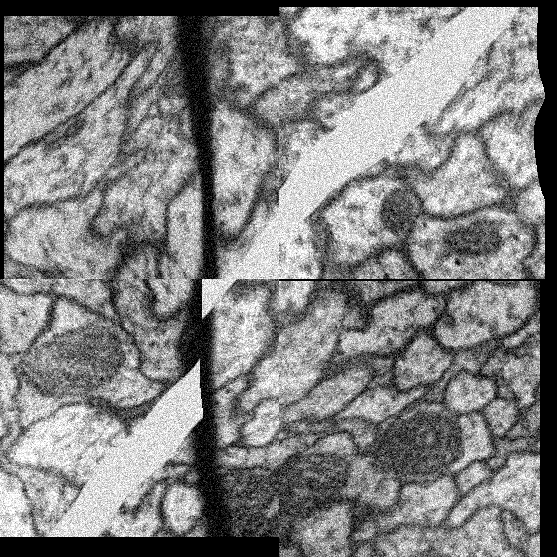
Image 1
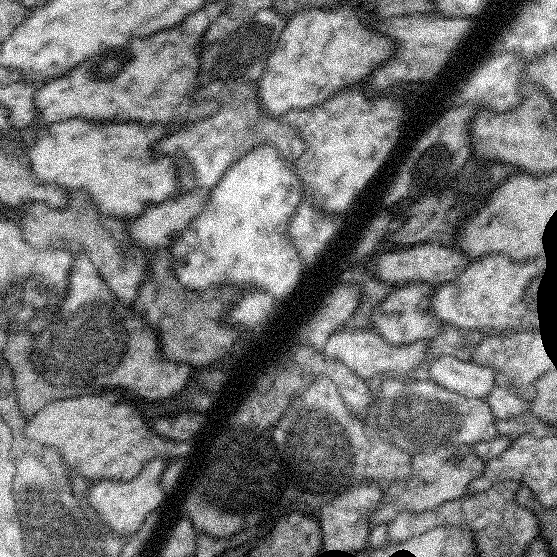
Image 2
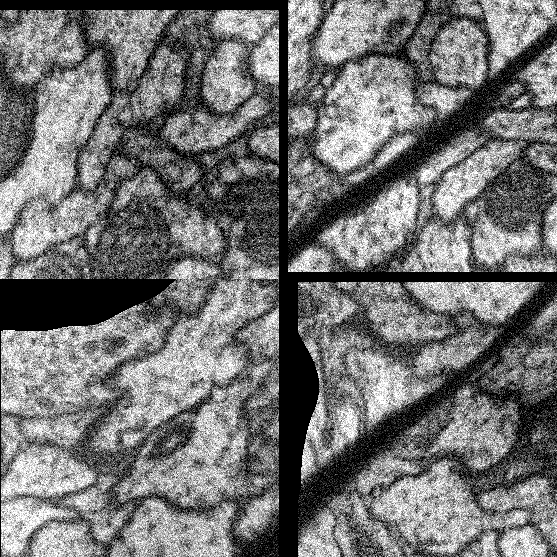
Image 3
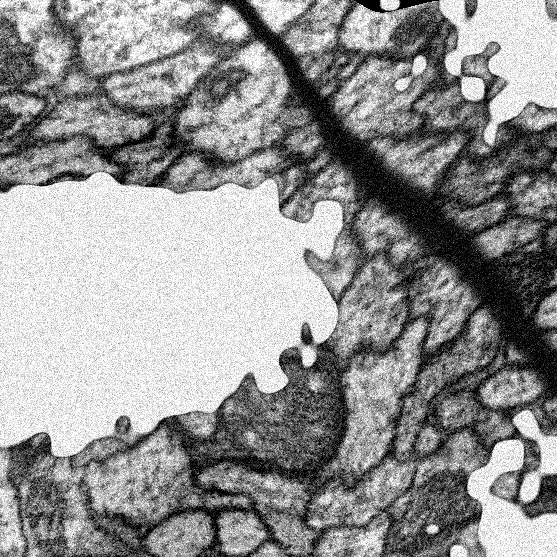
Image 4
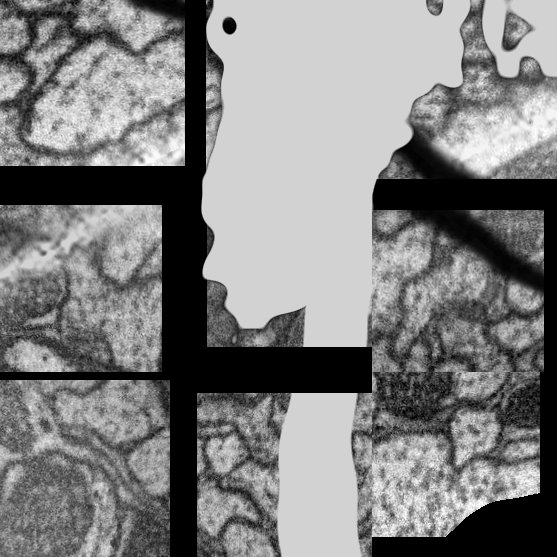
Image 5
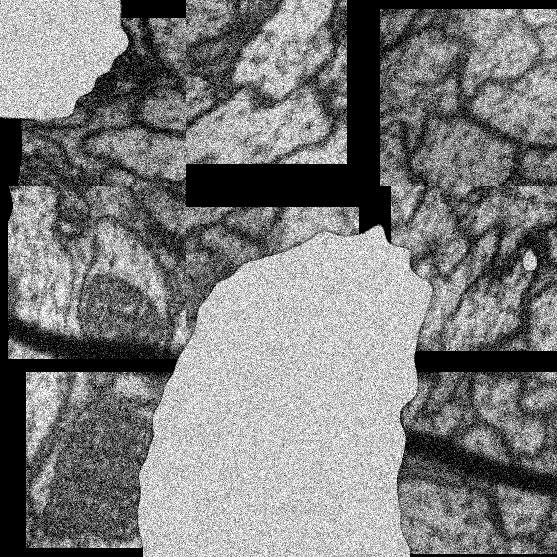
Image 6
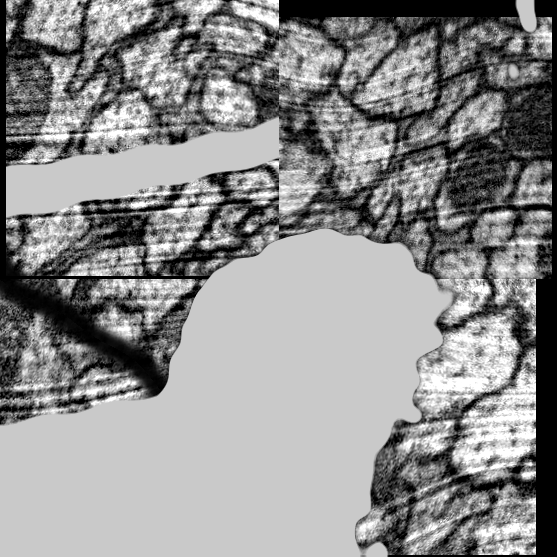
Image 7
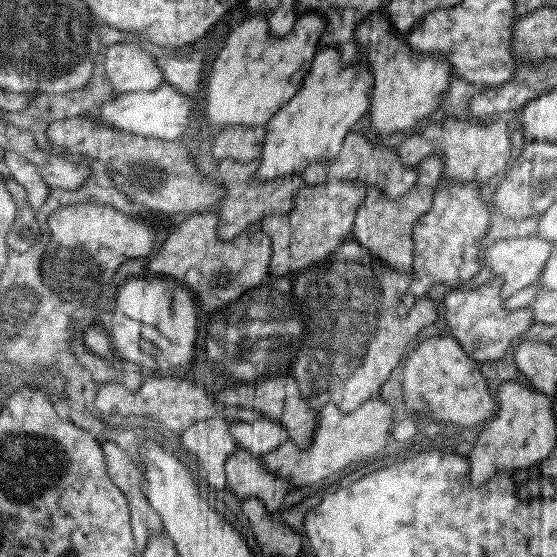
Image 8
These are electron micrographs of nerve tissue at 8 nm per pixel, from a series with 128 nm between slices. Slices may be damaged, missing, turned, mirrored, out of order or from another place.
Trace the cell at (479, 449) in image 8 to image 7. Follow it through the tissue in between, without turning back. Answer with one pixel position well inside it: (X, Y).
(173, 230)

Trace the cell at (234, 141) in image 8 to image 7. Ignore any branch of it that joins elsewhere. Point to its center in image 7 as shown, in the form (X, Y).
(434, 441)

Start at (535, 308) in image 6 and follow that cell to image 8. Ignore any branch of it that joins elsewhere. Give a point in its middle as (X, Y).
(518, 262)

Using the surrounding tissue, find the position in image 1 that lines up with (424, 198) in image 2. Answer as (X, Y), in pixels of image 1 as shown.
(400, 236)

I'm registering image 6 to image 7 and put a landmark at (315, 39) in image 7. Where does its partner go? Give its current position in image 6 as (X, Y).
(457, 31)

